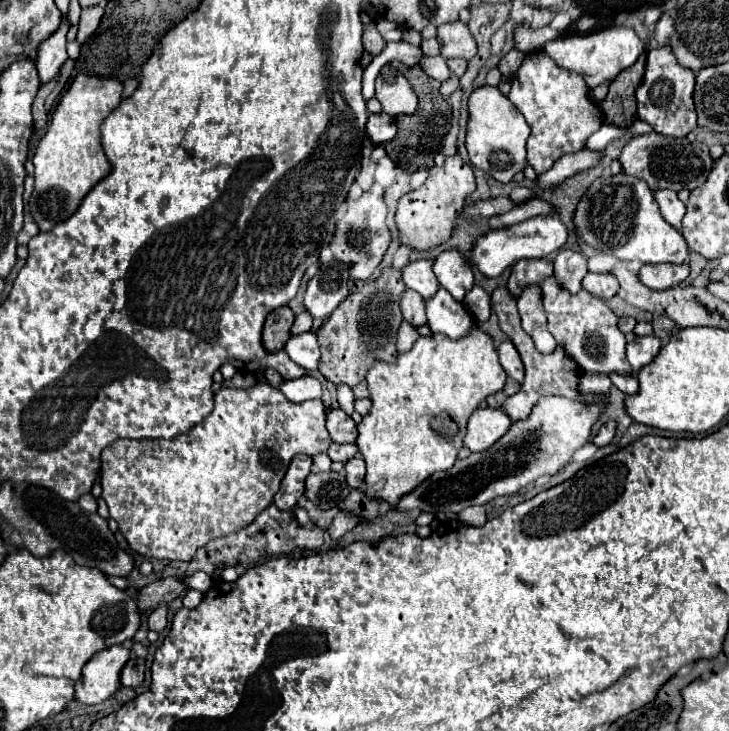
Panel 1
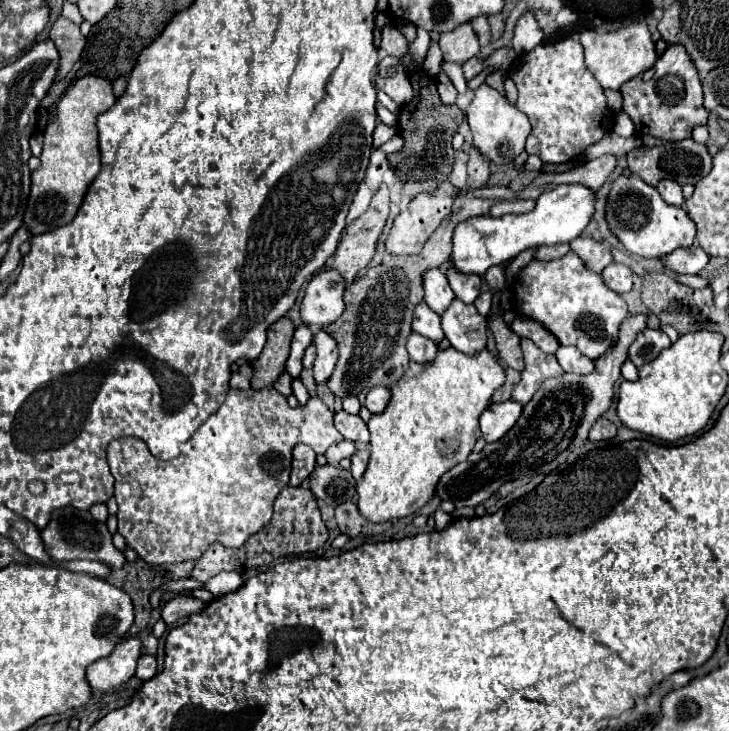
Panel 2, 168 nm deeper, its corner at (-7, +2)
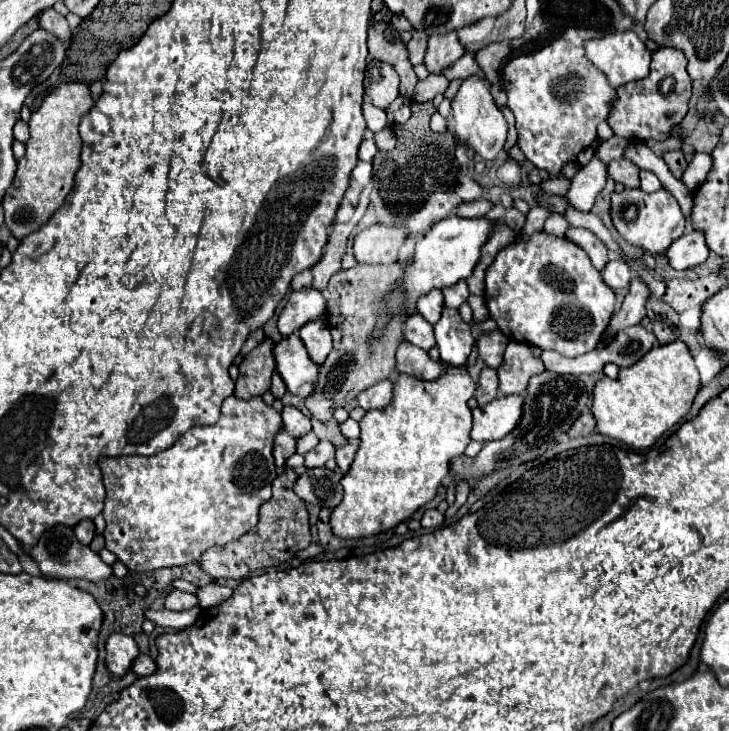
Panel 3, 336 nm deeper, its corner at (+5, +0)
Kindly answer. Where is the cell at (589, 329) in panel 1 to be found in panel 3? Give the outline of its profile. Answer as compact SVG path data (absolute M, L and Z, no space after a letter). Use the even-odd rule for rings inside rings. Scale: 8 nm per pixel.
M534 233L528 241L516 241L502 249L496 261L486 271L484 293L490 317L498 323L498 329L514 341L524 341L540 349L554 349L564 357L580 357L594 351L600 345L602 333L614 313L614 291L602 281L586 257L586 253L564 237L550 237L546 233Z

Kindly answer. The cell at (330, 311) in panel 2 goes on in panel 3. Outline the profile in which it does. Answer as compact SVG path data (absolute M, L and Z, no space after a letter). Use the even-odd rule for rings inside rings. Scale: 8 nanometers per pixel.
M314 287L292 291L286 307L278 317L278 329L284 337L292 335L308 321L314 321L314 317L322 317L324 311L326 311L326 301L322 297L322 291Z

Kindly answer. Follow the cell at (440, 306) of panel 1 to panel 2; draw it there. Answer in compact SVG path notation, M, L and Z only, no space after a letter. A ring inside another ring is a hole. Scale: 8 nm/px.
M454 299L442 315L442 329L450 345L464 355L476 355L486 347L486 317L460 299Z

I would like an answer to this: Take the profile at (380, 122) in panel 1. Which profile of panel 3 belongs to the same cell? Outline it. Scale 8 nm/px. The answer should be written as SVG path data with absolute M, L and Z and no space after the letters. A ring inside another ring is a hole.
M368 135L362 143L360 143L360 159L362 161L372 161L372 157L376 155L376 143L374 143L374 139Z

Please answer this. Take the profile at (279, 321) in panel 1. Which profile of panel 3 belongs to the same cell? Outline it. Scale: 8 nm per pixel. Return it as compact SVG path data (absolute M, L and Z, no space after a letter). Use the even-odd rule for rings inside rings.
M264 339L262 343L258 343L258 347L254 347L240 363L240 377L236 381L236 389L234 395L238 399L252 399L252 397L260 397L264 391L270 389L270 377L274 373L276 361L274 361L274 353L272 353L272 339Z

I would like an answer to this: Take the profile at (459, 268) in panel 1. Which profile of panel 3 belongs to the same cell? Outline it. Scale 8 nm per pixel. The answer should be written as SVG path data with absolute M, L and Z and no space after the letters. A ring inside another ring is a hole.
M458 281L456 285L442 289L442 293L444 293L444 303L446 303L446 307L454 307L454 309L458 309L458 307L460 307L464 301L468 301L468 297L470 297L470 291L468 291L466 281Z

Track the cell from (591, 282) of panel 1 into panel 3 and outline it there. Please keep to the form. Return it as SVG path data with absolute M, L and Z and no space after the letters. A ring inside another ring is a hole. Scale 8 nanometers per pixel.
M622 259L608 261L606 267L604 267L600 273L602 273L604 283L606 283L610 289L628 287L628 285L630 285L630 279L632 279L632 273L630 273L626 261L622 261Z

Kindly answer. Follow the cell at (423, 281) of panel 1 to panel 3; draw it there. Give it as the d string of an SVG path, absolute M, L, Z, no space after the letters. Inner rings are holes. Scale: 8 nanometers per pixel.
M432 289L432 293L426 293L424 297L420 297L420 301L416 301L416 309L420 315L424 315L424 319L428 323L436 323L440 319L444 307L444 299L442 299L442 291L440 289Z

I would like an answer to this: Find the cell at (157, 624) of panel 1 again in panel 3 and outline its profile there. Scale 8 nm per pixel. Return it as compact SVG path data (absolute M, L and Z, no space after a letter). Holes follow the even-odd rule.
M172 589L164 601L164 607L168 611L188 611L192 609L194 605L198 603L196 595L190 595L190 593L184 593L184 591L178 591L178 589Z

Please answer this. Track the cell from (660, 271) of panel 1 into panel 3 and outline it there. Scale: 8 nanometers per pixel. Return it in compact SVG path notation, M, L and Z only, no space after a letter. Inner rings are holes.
M698 231L684 233L678 241L674 241L670 245L670 249L666 251L666 257L670 261L670 267L678 269L678 271L692 269L692 267L704 263L708 257L708 247L706 247L704 235Z

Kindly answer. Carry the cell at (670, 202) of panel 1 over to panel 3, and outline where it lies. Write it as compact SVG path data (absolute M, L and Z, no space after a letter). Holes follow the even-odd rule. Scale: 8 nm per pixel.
M640 171L640 181L642 181L640 189L646 191L646 193L654 193L656 189L662 189L660 179L654 173L650 173L650 171Z

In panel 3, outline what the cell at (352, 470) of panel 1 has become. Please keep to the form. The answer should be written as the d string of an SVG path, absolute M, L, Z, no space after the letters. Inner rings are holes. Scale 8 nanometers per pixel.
M346 443L346 445L336 449L336 463L338 463L338 469L342 473L346 473L350 469L350 463L352 463L352 459L356 455L356 449L358 449L356 443Z

